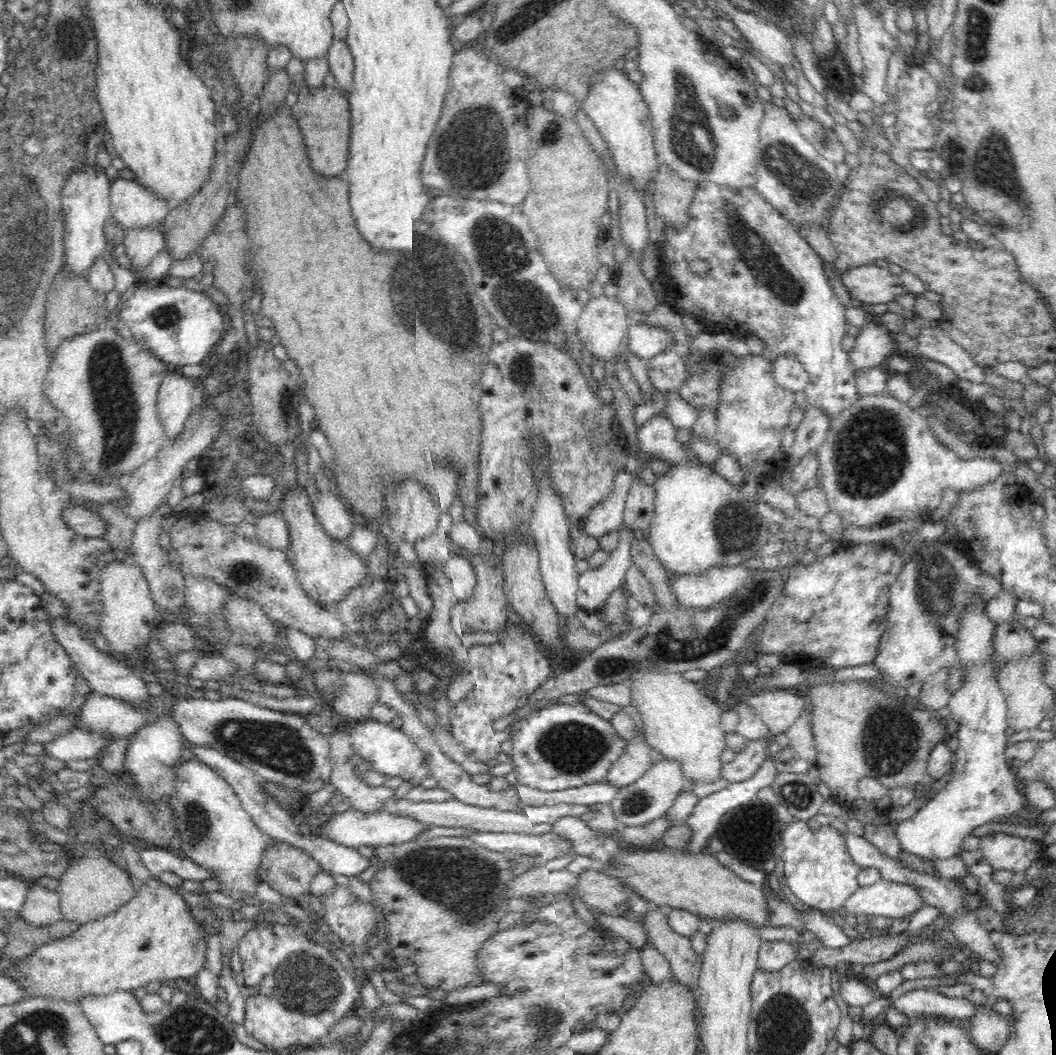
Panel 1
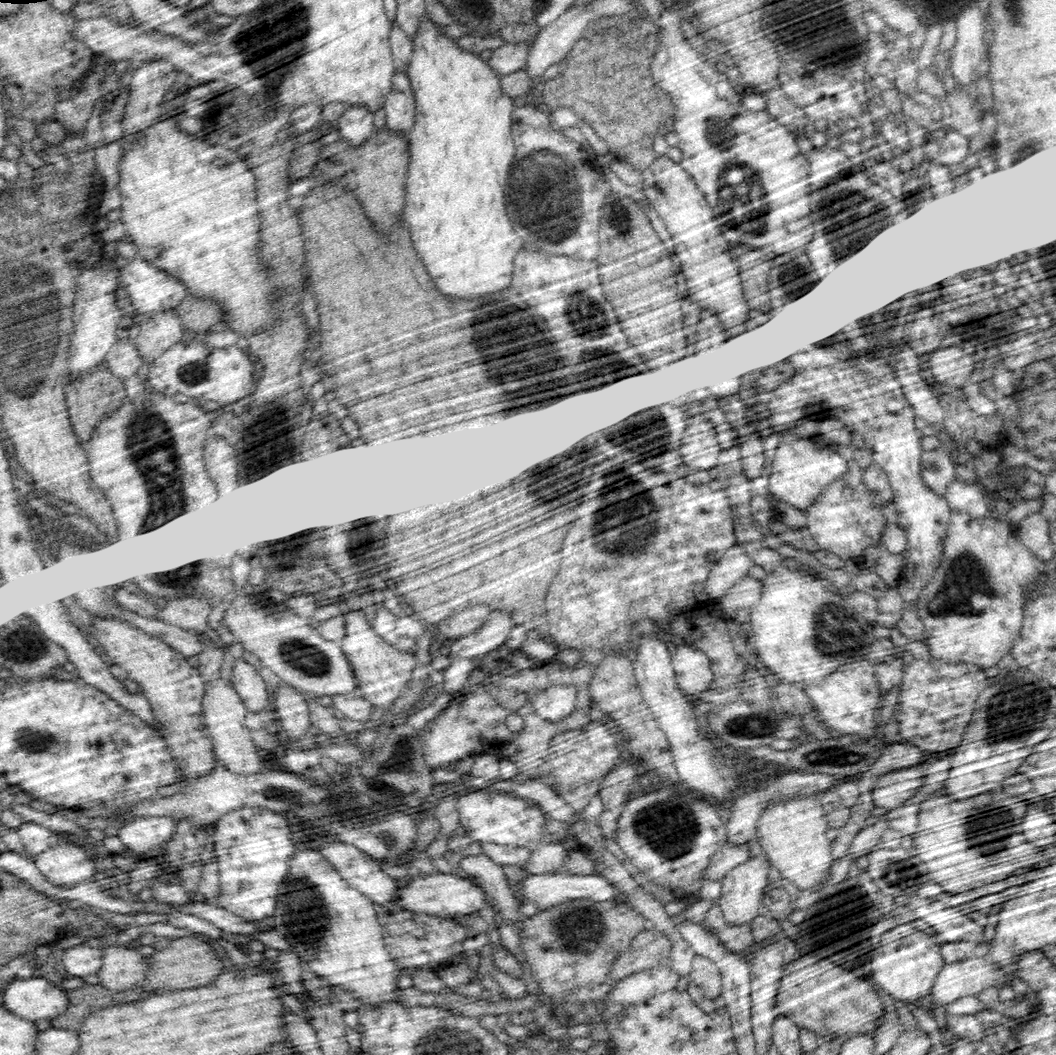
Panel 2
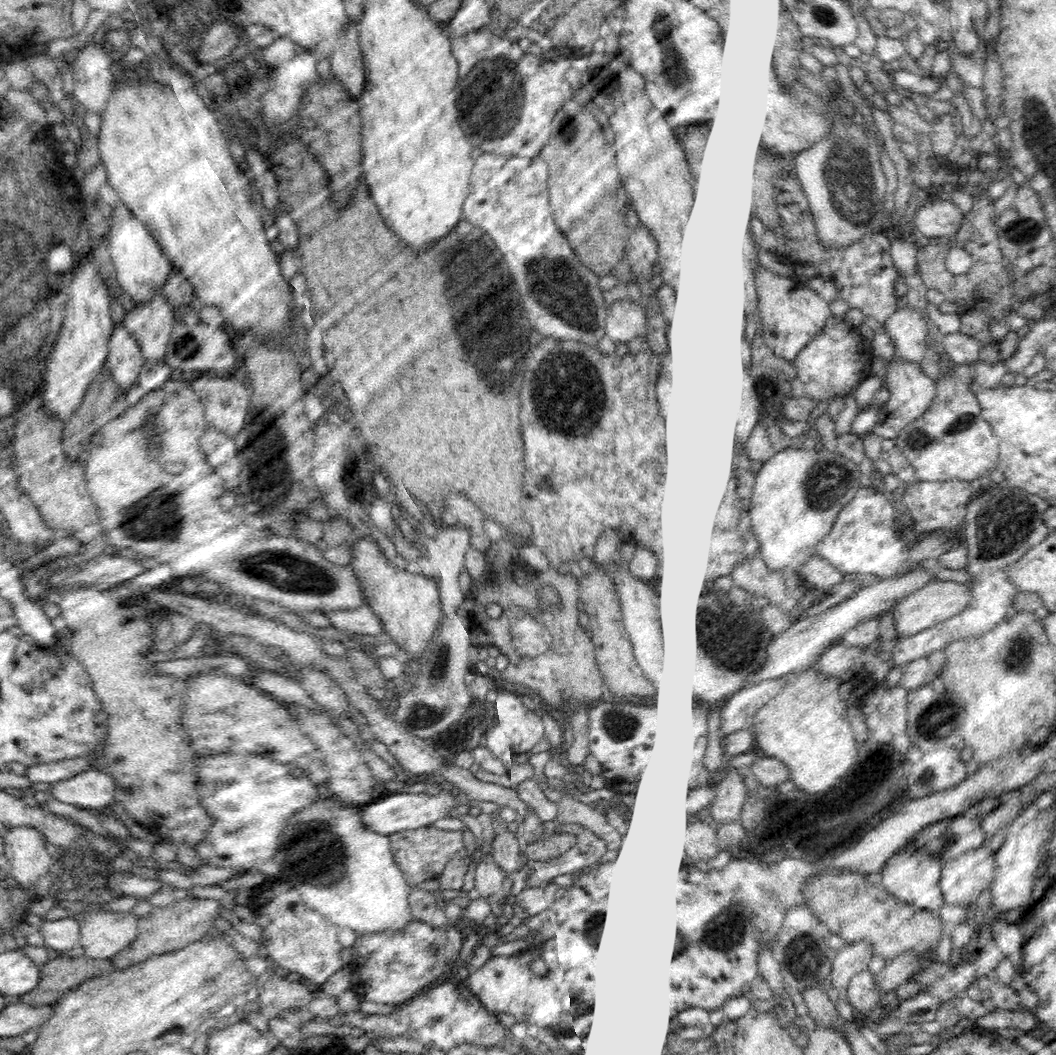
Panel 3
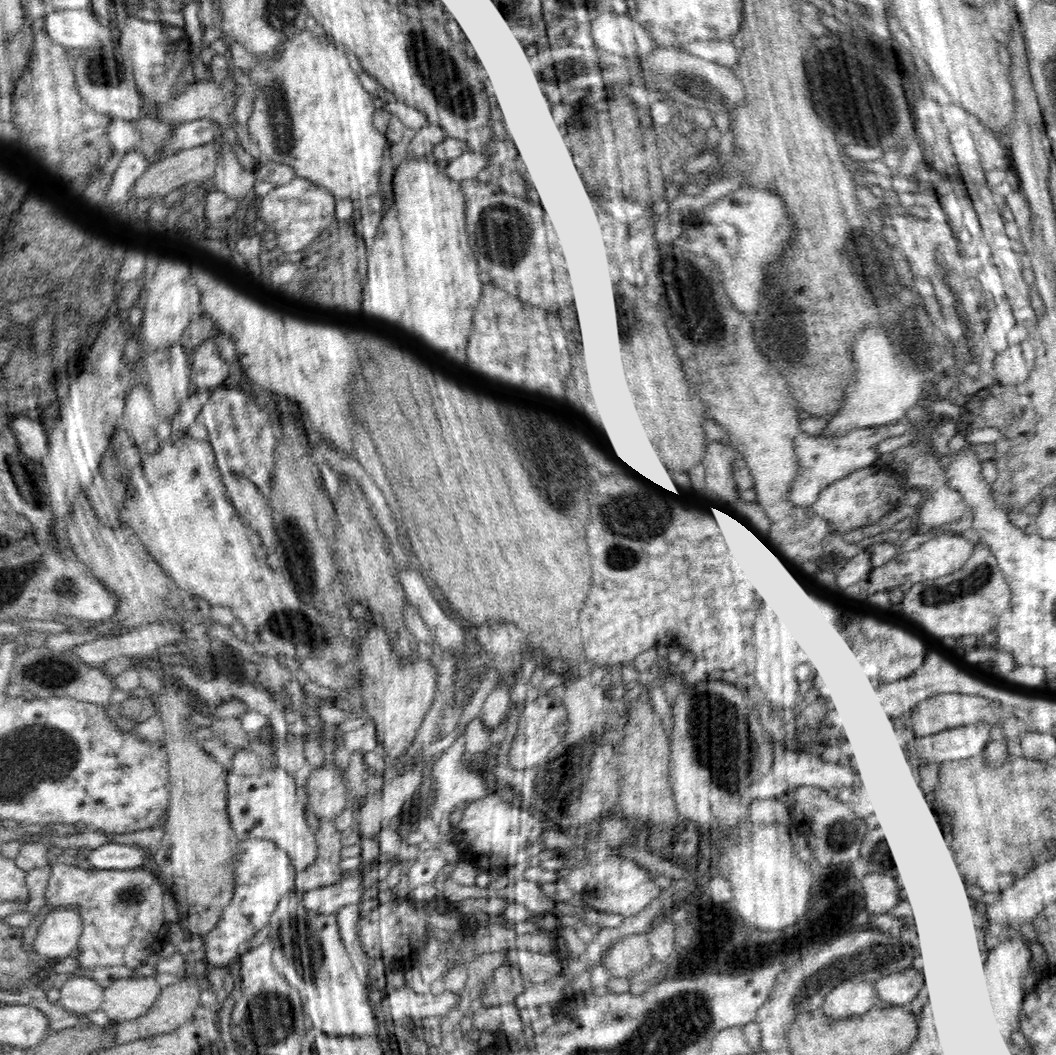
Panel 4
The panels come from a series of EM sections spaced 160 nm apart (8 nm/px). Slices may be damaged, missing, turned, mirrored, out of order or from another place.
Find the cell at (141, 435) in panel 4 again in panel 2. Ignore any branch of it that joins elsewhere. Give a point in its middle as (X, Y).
(122, 359)

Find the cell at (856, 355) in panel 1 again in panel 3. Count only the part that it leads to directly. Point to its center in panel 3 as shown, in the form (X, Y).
(907, 327)

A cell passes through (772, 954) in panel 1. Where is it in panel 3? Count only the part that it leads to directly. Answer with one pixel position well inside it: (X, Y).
(852, 959)

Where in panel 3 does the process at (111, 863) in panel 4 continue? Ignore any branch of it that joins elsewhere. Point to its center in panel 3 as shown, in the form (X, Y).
(92, 790)

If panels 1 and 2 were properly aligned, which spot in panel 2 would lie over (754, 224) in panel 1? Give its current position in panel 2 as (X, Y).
(812, 275)

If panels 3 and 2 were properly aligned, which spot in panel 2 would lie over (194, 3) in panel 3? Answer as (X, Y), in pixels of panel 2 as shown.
(255, 113)

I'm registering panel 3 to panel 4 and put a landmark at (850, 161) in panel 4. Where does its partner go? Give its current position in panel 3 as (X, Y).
(801, 8)

